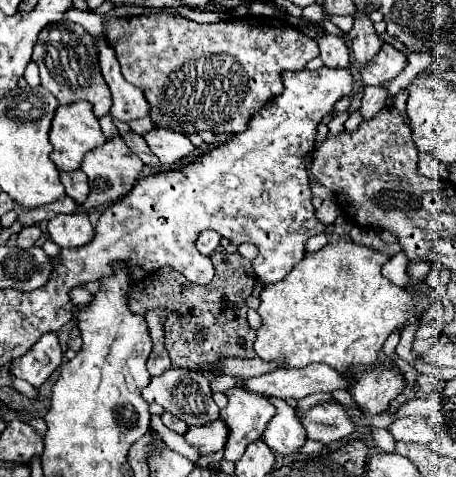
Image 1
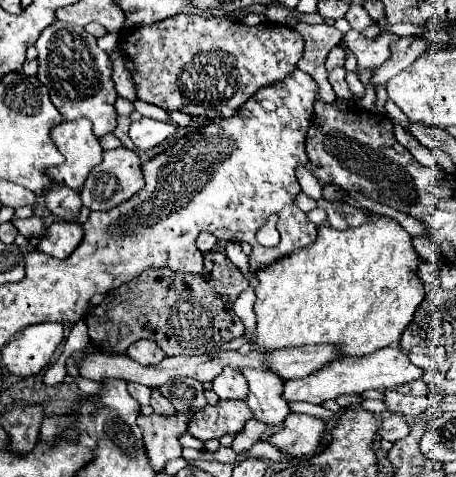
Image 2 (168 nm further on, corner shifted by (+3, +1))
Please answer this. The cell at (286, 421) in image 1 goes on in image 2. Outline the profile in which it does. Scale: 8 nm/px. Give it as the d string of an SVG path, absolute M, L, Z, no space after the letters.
M243 370L249 382L247 404L253 410L253 418L275 428L281 426L289 414L287 402L281 398L283 380L265 370Z

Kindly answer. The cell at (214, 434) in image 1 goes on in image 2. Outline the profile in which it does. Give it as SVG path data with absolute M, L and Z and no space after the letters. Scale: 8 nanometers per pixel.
M221 400L217 406L205 406L189 420L187 432L201 442L221 438L225 434L237 434L253 414L247 402Z

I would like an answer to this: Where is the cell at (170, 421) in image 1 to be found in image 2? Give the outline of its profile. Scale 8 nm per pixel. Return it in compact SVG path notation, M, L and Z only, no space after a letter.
M153 390L153 394L151 394L151 406L153 406L155 414L161 414L161 416L177 414L177 410L171 406L171 402L167 398L163 398L157 390Z

